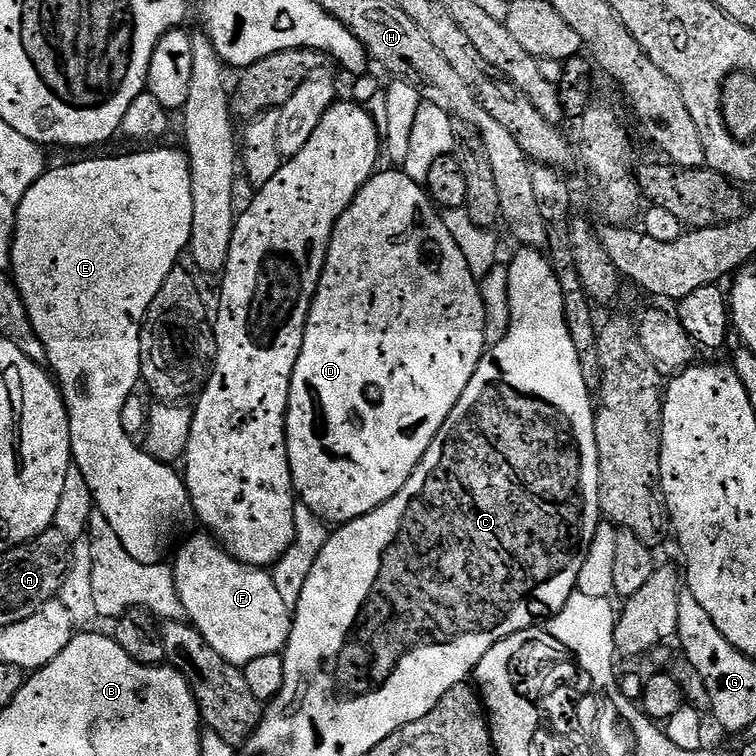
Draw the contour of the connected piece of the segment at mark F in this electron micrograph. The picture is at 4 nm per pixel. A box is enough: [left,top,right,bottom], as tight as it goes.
[171,534,293,666]

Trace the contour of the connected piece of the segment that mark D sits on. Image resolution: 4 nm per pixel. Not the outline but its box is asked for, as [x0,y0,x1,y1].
[286,170,486,526]

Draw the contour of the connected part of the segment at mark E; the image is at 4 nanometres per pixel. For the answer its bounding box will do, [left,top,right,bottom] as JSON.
[10,146,194,564]

